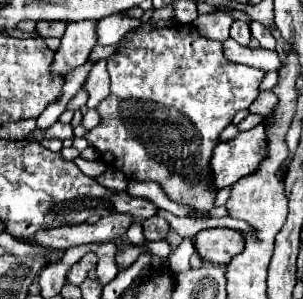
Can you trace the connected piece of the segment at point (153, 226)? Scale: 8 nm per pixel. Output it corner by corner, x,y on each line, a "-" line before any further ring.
154,216
154,218
144,220
142,226
144,226
146,240
164,240
166,234
168,234
168,230
170,230
168,222
164,218
160,218
160,216

